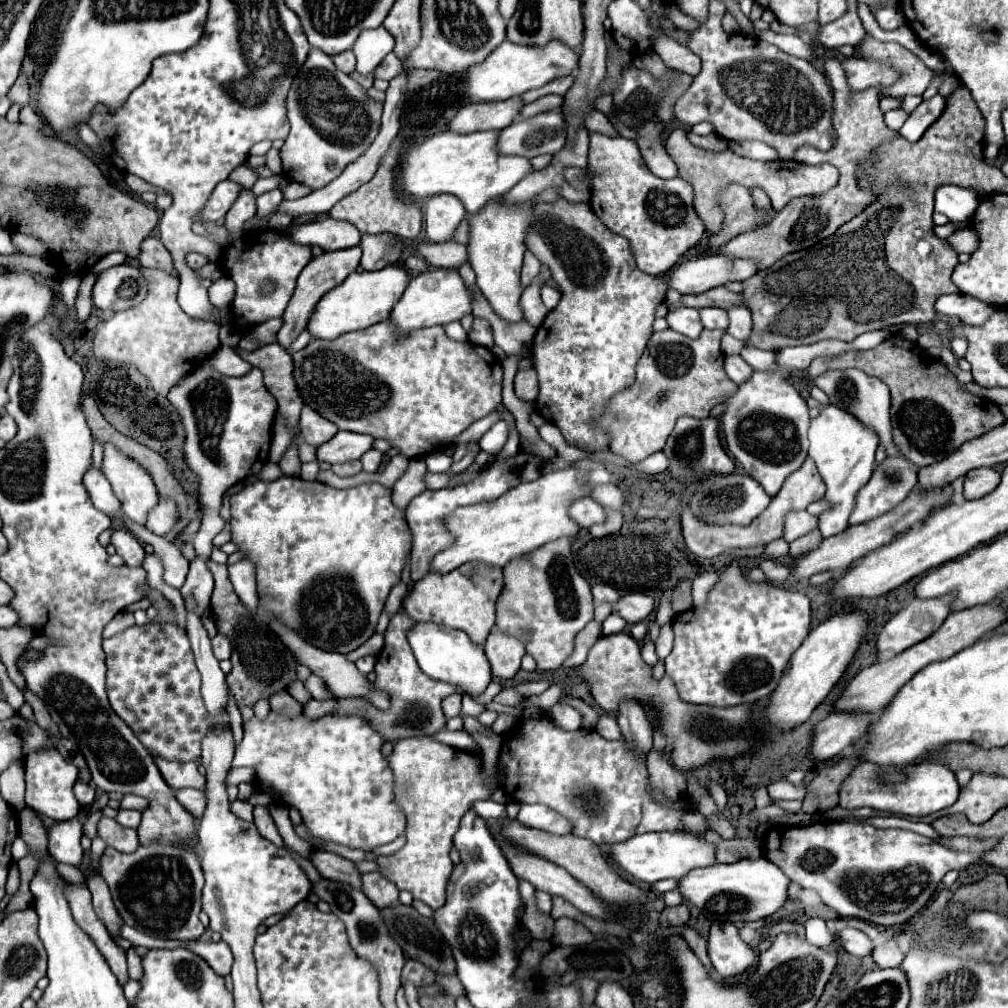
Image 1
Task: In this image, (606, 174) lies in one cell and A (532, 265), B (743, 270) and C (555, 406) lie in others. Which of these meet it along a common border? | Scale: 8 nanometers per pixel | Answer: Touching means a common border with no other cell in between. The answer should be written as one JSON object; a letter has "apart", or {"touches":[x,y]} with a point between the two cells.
{"A":"apart","B":{"touches":[672,266]},"C":{"touches":[624,239]}}

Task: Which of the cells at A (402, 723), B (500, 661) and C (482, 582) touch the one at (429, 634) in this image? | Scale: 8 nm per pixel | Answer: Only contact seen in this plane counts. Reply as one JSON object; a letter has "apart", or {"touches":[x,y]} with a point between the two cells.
{"A":{"touches":[421,668]},"B":{"touches":[488,662]},"C":{"touches":[453,628]}}

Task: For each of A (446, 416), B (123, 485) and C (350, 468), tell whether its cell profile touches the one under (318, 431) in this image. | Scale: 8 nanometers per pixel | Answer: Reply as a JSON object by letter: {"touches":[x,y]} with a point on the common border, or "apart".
{"A":{"touches":[323,416]},"B":"apart","C":"apart"}

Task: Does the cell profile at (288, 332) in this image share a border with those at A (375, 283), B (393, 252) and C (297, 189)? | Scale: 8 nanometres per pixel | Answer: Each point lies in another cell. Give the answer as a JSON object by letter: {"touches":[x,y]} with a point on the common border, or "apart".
{"A":{"touches":[323,295]},"B":{"touches":[361,253]},"C":"apart"}

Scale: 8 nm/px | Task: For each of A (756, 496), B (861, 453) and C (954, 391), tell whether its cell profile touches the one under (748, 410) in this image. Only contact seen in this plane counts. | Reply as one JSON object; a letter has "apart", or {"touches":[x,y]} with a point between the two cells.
{"A":{"touches":[758,481]},"B":{"touches":[808,438]},"C":{"touches":[851,350]}}

